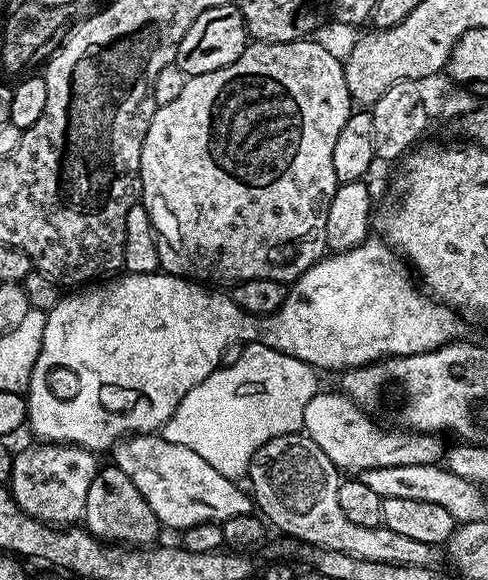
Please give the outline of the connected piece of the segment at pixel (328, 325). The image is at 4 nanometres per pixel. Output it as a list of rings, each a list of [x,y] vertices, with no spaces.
[[[369,237],[348,251],[325,254],[323,259],[317,261],[310,269],[306,269],[306,273],[299,275],[295,283],[288,287],[288,296],[282,301],[279,309],[273,315],[263,317],[246,313],[232,300],[231,294],[225,293],[223,290],[213,289],[211,286],[190,279],[179,279],[177,275],[120,273],[107,281],[96,281],[91,285],[81,286],[79,289],[65,294],[56,302],[54,309],[46,312],[46,329],[42,333],[42,349],[38,353],[38,361],[32,370],[26,392],[28,400],[27,426],[32,427],[33,433],[37,435],[35,437],[37,440],[46,443],[75,443],[77,447],[84,447],[93,453],[111,452],[117,442],[125,437],[159,432],[163,428],[164,422],[172,416],[174,409],[182,401],[182,397],[186,397],[186,393],[190,393],[190,389],[194,389],[194,385],[206,381],[206,377],[210,377],[210,373],[214,373],[216,368],[221,366],[220,358],[226,345],[231,345],[234,342],[242,342],[245,345],[264,343],[270,349],[281,351],[298,361],[310,364],[313,369],[319,369],[321,372],[324,370],[343,373],[352,371],[356,367],[365,367],[368,363],[376,363],[380,359],[389,359],[392,355],[417,355],[446,347],[449,343],[461,338],[460,330],[463,329],[464,323],[459,318],[463,319],[453,308],[436,302],[421,290],[413,272],[406,266],[405,260],[398,257],[397,252],[380,237]]]

